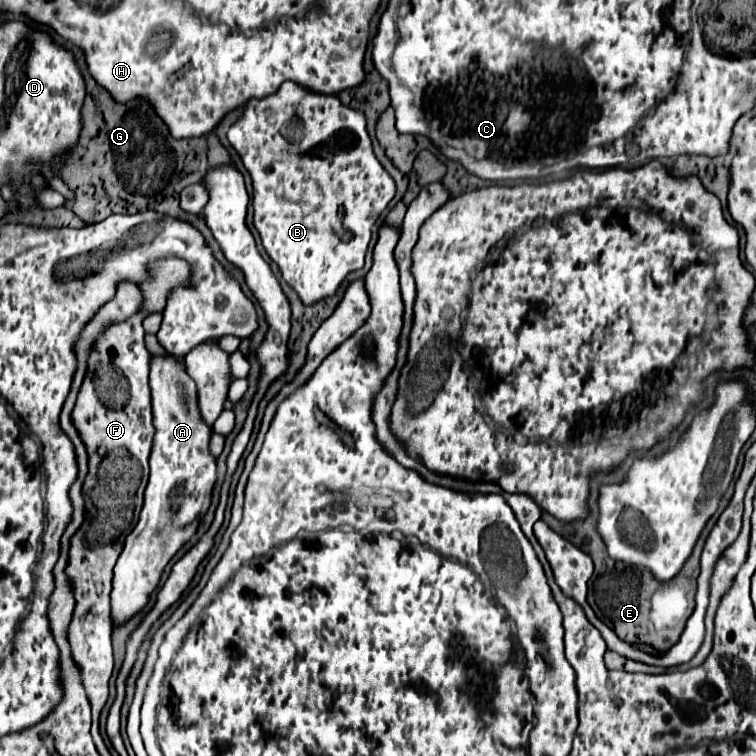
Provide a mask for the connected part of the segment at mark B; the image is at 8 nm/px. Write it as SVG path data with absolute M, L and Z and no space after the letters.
M286 80L274 94L250 98L244 104L242 116L228 130L228 142L252 176L254 226L260 232L266 254L278 264L282 278L296 290L304 306L334 296L342 280L364 266L372 226L396 194L392 176L372 150L366 114L344 106L336 96L316 94Z

